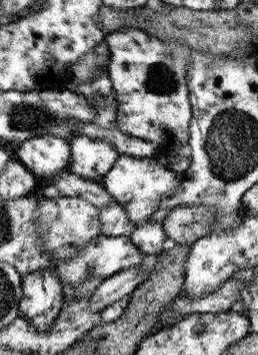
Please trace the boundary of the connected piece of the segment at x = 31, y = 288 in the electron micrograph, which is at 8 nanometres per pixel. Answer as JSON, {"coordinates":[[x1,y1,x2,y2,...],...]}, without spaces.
{"coordinates":[[54,268,39,269,23,276,23,299,19,303,19,315,34,330,42,333,51,329,59,317,64,302,62,285]]}

